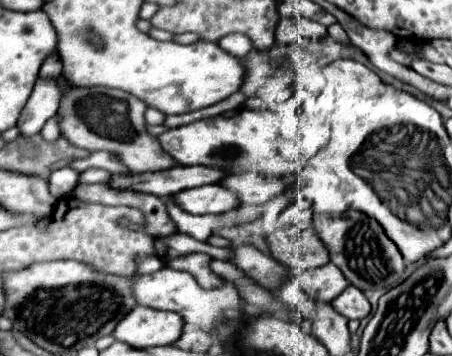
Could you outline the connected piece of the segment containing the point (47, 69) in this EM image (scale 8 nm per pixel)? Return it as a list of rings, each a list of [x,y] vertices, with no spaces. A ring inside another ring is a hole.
[[[54,53],[54,55],[48,55],[40,67],[40,75],[42,77],[60,77],[62,73],[62,63],[60,63],[60,57]]]

